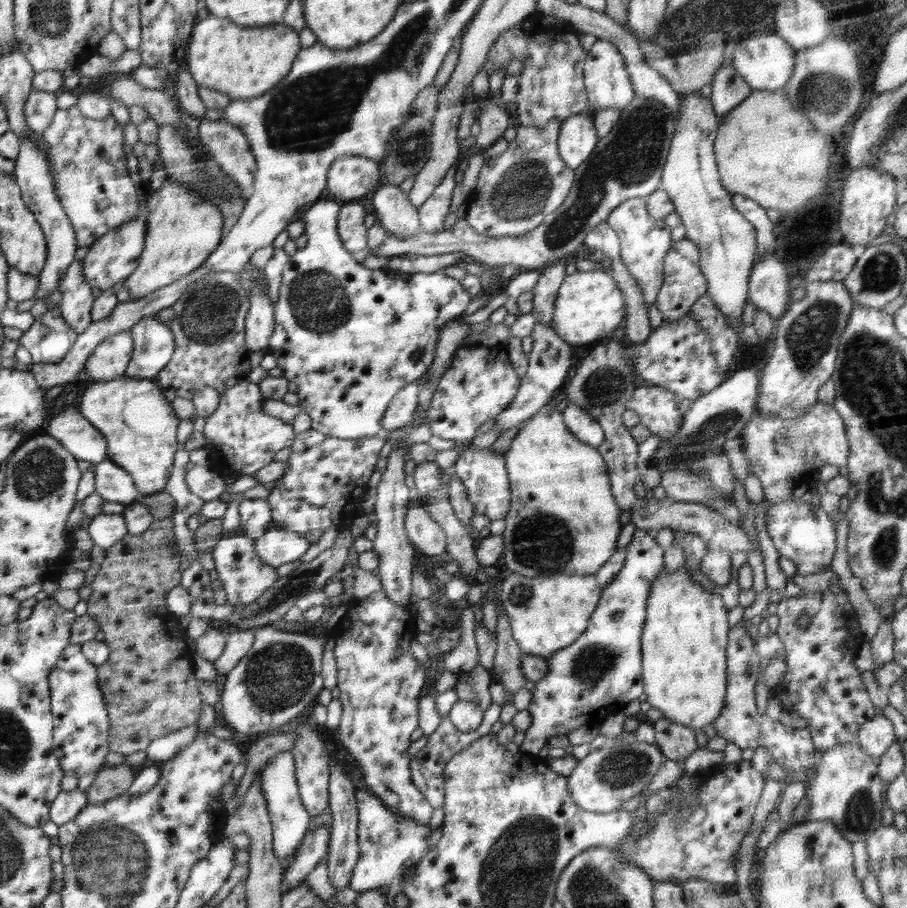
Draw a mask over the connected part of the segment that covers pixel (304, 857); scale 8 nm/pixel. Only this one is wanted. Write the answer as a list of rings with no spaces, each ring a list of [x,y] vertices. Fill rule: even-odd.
[[[320,825],[312,828],[303,838],[303,842],[295,853],[295,858],[290,864],[285,864],[283,873],[284,892],[304,882],[304,877],[310,874],[316,864],[324,859],[329,847],[331,828]]]

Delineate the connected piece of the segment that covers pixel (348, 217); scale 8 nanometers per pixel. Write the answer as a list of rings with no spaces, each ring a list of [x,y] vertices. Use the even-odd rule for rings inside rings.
[[[351,201],[343,202],[339,213],[339,238],[348,252],[366,250],[366,226],[364,226],[366,210],[362,204],[352,204]]]

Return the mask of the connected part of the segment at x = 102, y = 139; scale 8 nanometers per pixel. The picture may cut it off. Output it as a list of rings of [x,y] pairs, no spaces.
[[[72,106],[68,110],[56,111],[50,127],[42,133],[46,142],[46,154],[49,161],[52,184],[62,203],[66,216],[73,224],[76,246],[88,247],[104,237],[104,234],[119,229],[120,225],[131,221],[138,212],[138,198],[132,184],[130,174],[126,176],[126,154],[124,154],[124,130],[114,120],[113,116],[95,120],[87,118],[78,107]]]

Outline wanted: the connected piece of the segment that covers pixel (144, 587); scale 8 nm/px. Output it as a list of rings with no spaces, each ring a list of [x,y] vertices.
[[[162,519],[162,520],[154,520],[154,523],[149,526],[149,529],[146,530],[146,532],[143,532],[141,535],[132,536],[130,533],[128,533],[128,538],[124,538],[124,542],[120,542],[120,546],[112,546],[110,550],[108,548],[105,551],[105,557],[104,561],[101,564],[101,570],[98,571],[98,574],[96,574],[94,581],[90,585],[90,588],[92,588],[92,596],[90,599],[88,599],[88,611],[87,614],[89,616],[92,616],[99,625],[100,630],[104,632],[106,635],[106,638],[104,638],[104,643],[107,644],[107,646],[111,650],[111,655],[108,658],[107,662],[104,662],[104,664],[101,664],[98,666],[98,677],[99,677],[99,686],[101,688],[101,691],[103,692],[103,698],[105,700],[105,703],[108,706],[108,724],[110,724],[109,730],[109,748],[112,752],[118,752],[118,754],[123,755],[129,755],[133,752],[138,752],[139,750],[145,750],[148,745],[151,744],[152,741],[154,741],[157,738],[163,737],[167,734],[176,734],[180,730],[184,730],[186,726],[196,726],[196,722],[198,722],[199,726],[199,720],[200,720],[200,714],[204,714],[204,690],[200,690],[200,678],[196,678],[196,653],[192,652],[192,642],[188,642],[188,630],[184,630],[184,622],[180,622],[180,617],[177,617],[173,613],[169,613],[167,611],[167,606],[164,604],[164,597],[166,597],[166,593],[168,591],[172,590],[172,588],[178,586],[180,584],[180,570],[178,570],[178,564],[180,564],[180,556],[174,556],[172,552],[174,552],[174,548],[176,548],[176,538],[175,538],[175,523],[173,522],[173,519]]]

